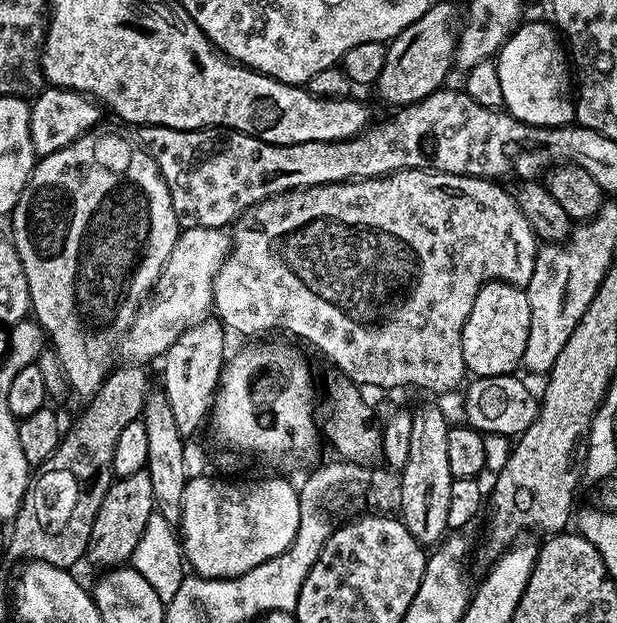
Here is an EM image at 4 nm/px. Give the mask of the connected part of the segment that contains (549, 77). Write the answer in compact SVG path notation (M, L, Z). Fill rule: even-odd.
M547 20L527 21L512 30L512 34L494 58L498 80L502 83L503 108L522 123L536 125L540 129L556 129L559 125L571 125L576 119L574 77L570 72L570 57L562 44L561 34Z

